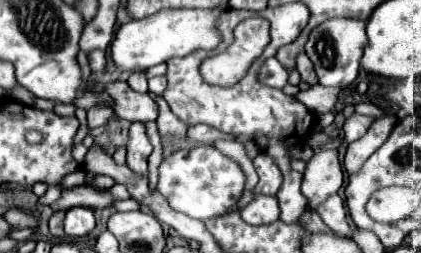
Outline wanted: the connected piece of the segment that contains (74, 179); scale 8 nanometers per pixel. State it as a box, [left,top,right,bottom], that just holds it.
[59,169,86,189]

